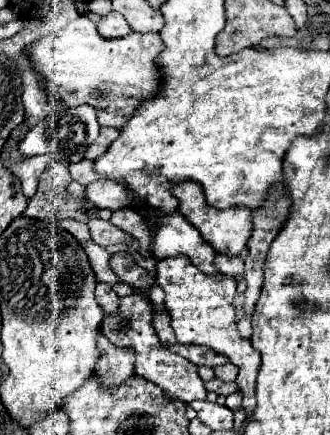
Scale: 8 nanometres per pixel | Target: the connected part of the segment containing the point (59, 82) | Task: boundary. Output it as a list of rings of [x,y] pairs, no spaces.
[[[80,16],[58,34],[48,34],[30,46],[34,70],[48,82],[46,88],[50,94],[64,100],[66,106],[92,104],[98,112],[100,126],[114,126],[114,128],[122,128],[130,120],[134,110],[142,104],[142,98],[152,98],[158,92],[160,74],[156,66],[156,56],[162,50],[164,50],[164,44],[160,40],[160,34],[132,32],[118,40],[106,40],[98,34],[96,26],[86,16]]]

